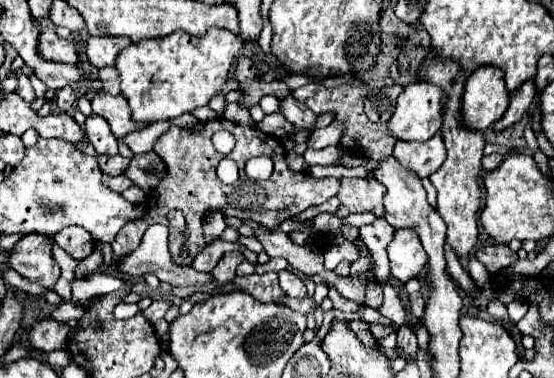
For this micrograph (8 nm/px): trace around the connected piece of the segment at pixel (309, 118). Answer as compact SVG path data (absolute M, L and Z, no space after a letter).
M285 97L281 101L281 113L285 115L285 119L289 123L293 123L297 129L315 129L315 121L317 121L317 115L307 109L305 105L301 105L299 101L293 101L293 97Z

